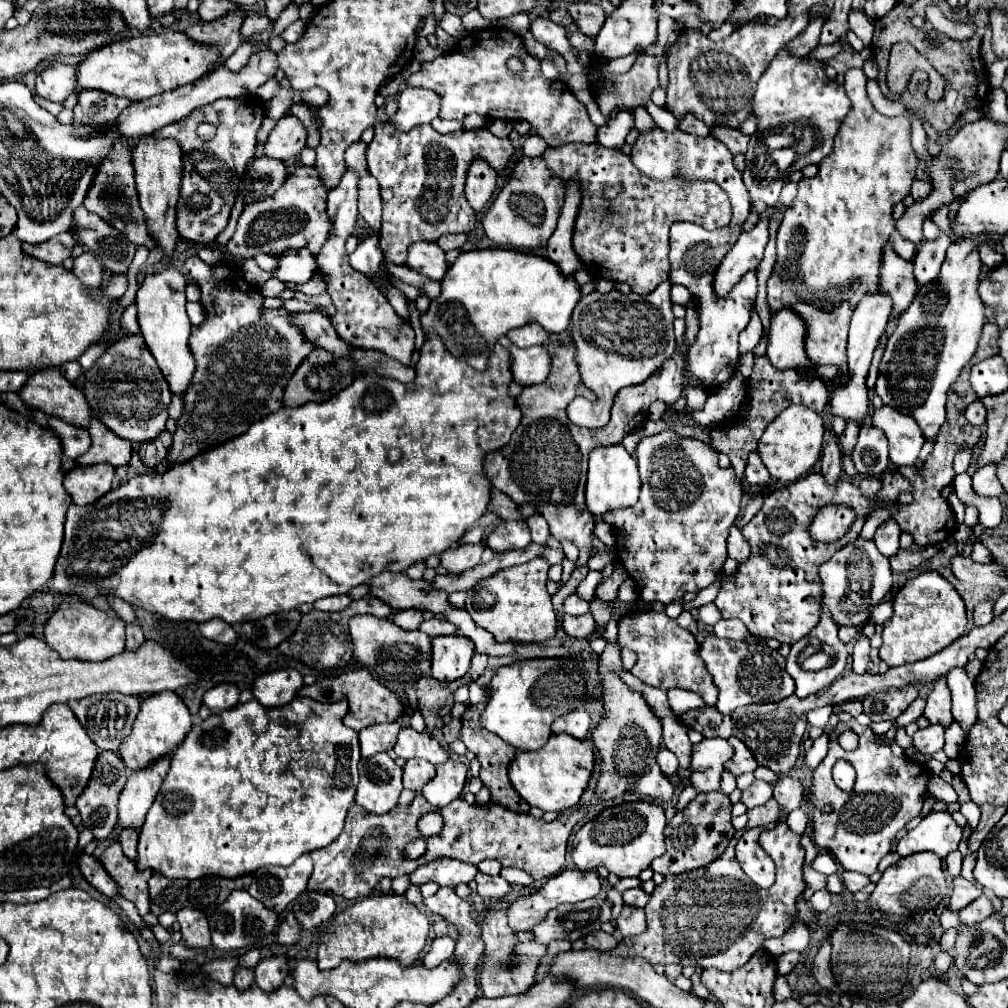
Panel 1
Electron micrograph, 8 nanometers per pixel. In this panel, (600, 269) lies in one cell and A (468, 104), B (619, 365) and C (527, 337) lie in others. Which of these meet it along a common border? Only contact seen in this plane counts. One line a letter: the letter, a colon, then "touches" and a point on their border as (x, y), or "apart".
A: touches (571, 142)
B: touches (651, 291)
C: apart

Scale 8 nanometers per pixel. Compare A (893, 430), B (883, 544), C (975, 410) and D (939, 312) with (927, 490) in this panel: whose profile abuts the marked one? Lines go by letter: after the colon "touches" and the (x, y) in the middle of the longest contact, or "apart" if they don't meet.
A: touches (904, 465)
B: touches (897, 523)
C: touches (966, 418)
D: touches (946, 400)

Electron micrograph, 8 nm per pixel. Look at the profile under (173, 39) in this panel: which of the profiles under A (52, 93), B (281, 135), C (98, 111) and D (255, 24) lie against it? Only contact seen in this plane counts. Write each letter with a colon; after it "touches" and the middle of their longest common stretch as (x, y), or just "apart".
A: touches (74, 79)
B: apart
C: touches (106, 93)
D: apart

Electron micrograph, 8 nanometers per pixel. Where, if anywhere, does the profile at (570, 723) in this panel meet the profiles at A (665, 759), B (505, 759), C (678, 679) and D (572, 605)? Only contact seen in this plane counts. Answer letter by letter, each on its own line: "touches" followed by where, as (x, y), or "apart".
A: apart
B: apart
C: apart
D: apart

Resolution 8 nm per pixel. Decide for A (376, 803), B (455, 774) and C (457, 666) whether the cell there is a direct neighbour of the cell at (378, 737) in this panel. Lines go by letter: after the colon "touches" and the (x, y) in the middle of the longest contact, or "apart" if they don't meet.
A: touches (374, 754)
B: apart
C: apart

